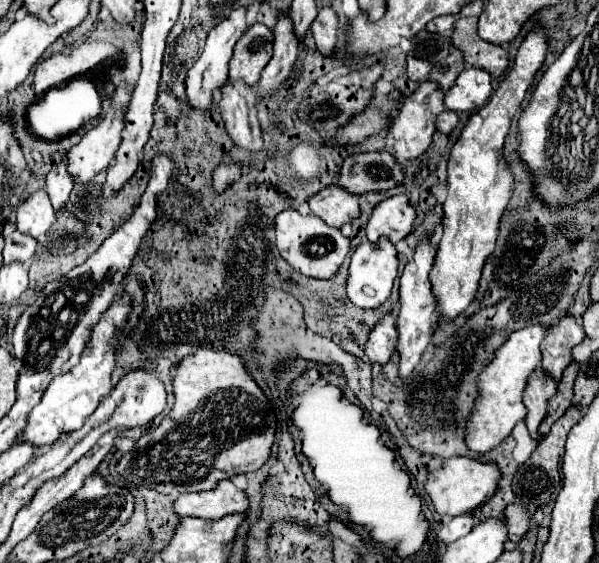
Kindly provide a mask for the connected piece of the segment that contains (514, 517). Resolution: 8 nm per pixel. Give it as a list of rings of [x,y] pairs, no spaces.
[[[507,504],[503,510],[503,518],[507,524],[507,532],[509,532],[509,540],[513,544],[521,542],[521,538],[527,532],[529,526],[529,514],[521,504]]]

